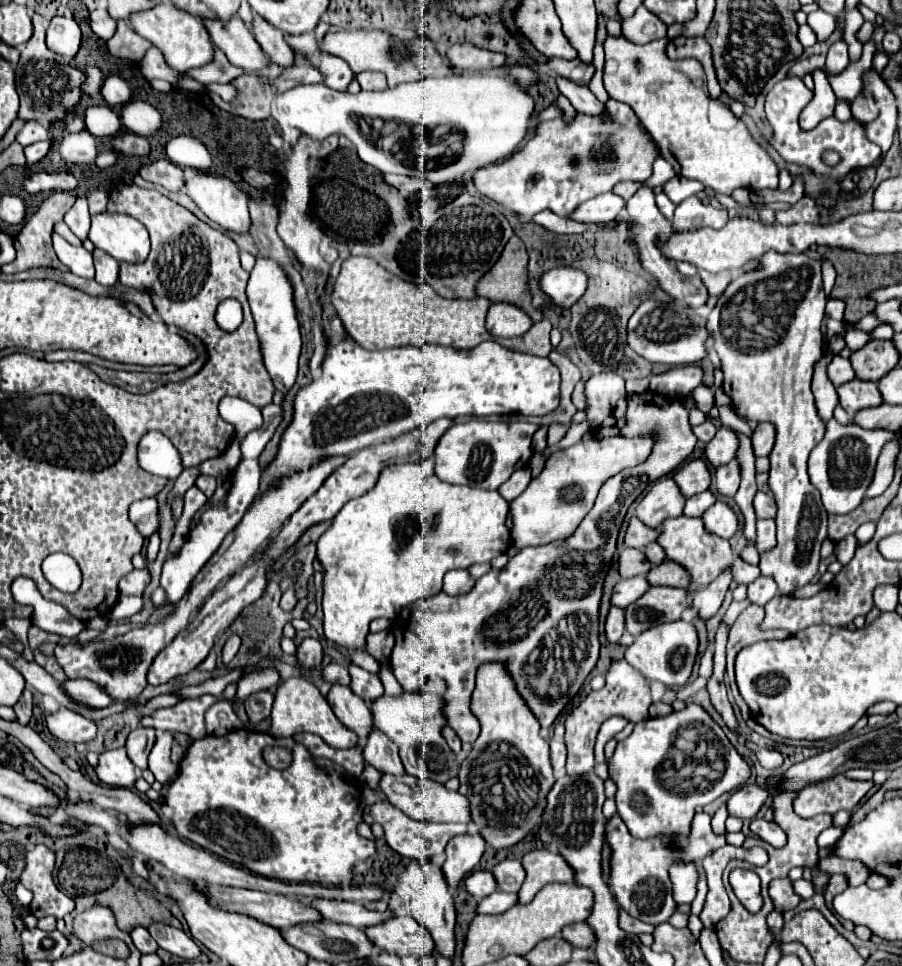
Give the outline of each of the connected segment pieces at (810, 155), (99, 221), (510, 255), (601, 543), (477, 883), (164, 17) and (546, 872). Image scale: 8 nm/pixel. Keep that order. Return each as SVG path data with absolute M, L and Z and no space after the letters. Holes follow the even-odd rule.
M785 77L781 81L775 83L775 87L767 93L765 97L765 113L767 113L767 121L773 127L773 137L769 139L769 145L787 161L787 163L795 163L799 167L809 167L817 177L843 177L847 171L851 169L861 169L871 165L879 155L881 149L879 145L875 145L873 141L867 139L865 135L865 125L851 117L849 121L839 121L835 117L827 117L823 121L819 121L819 125L811 131L803 131L799 127L799 115L801 111L807 107L807 103L813 99L813 91L805 87L801 77ZM825 149L835 149L841 153L843 161L837 167L825 167L821 163L821 153Z
M99 213L91 217L89 239L119 263L143 263L149 257L149 233L129 215Z
M513 235L505 245L497 263L477 281L475 293L493 303L511 303L523 309L533 321L541 321L543 315L531 305L531 295L527 291L527 251L523 241Z
M645 391L629 395L627 403L627 421L619 429L619 435L633 438L641 431L655 429L661 433L659 443L655 443L647 461L633 469L623 469L601 485L593 509L567 539L523 547L501 571L492 569L477 579L471 591L455 597L441 591L433 597L415 601L403 609L391 625L395 635L395 647L391 651L393 675L405 691L423 689L429 675L443 677L449 685L445 693L447 721L465 743L473 743L479 735L479 721L471 713L471 693L475 689L475 671L483 661L499 659L509 667L519 693L539 719L543 733L549 731L597 663L601 587L615 553L617 533L627 507L649 483L675 471L697 443L683 399ZM521 593L525 597L521 597L523 601L519 603ZM561 619L565 619L565 643L559 641ZM563 645L569 645L569 651L567 647L563 649ZM531 655L535 655L533 665L529 663Z
M473 871L465 877L465 889L479 901L495 891L495 879L491 877L491 871Z
M165 1L163 5L157 5L155 9L135 13L135 17L131 17L131 25L139 35L147 37L157 49L161 49L167 65L179 73L205 67L215 57L215 49L203 21L199 21L197 17L187 17L187 13L179 13L179 9L175 9L169 1Z
M539 849L523 855L525 881L517 893L517 905L527 905L545 885L549 883L569 883L573 873L559 853L551 853L549 849Z

